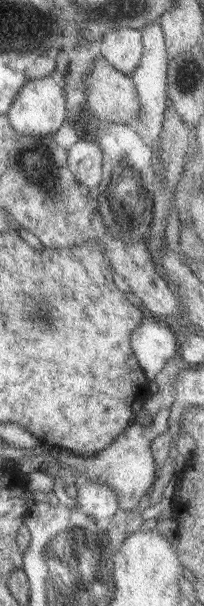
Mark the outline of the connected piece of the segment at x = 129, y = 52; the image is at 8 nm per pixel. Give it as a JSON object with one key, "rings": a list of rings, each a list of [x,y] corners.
{"rings":[[[108,29],[104,33],[98,55],[106,58],[112,67],[131,74],[143,56],[143,35],[140,29]]]}

